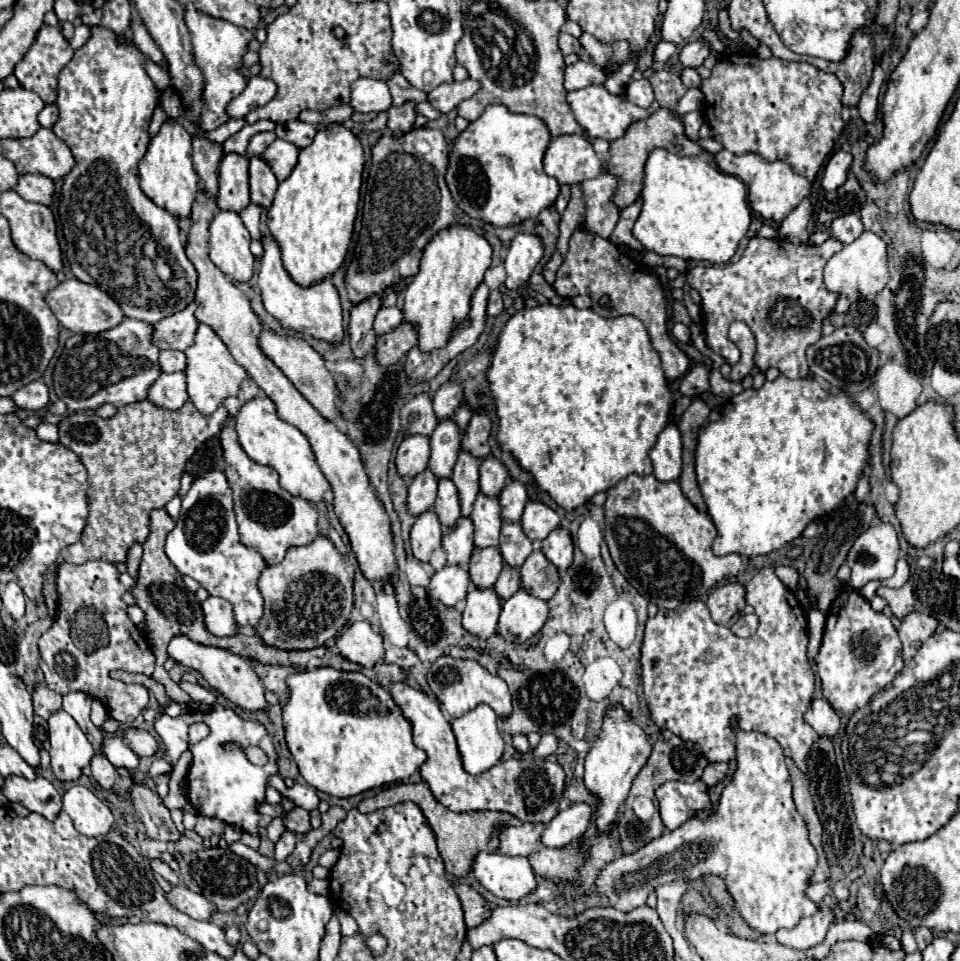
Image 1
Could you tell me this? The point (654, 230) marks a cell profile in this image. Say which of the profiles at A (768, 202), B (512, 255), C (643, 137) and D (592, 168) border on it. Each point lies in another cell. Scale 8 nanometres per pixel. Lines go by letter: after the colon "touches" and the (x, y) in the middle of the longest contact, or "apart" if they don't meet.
A: touches (739, 179)
B: apart
C: touches (644, 165)
D: apart

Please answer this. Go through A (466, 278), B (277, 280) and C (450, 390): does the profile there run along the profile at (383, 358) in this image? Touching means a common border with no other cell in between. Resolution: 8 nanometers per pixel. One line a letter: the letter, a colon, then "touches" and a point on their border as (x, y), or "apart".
A: touches (414, 328)
B: apart
C: apart

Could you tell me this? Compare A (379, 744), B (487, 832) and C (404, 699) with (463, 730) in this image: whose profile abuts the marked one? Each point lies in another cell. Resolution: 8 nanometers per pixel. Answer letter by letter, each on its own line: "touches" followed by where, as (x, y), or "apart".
A: apart
B: apart
C: touches (461, 760)

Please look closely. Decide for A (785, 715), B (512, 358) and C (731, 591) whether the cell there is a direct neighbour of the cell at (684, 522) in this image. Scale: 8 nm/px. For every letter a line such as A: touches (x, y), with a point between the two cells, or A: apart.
A: touches (681, 603)
B: touches (617, 484)
C: touches (714, 587)

